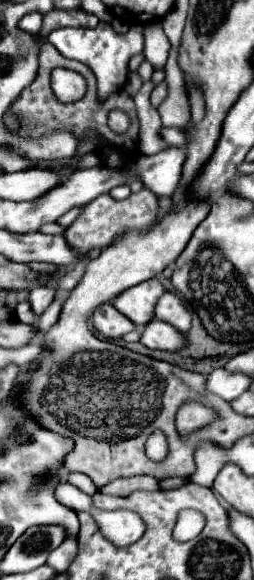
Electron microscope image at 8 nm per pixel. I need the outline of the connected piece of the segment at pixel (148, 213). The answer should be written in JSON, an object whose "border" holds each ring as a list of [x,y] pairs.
{"border":[[[146,188],[140,190],[138,194],[130,194],[126,200],[120,200],[120,202],[114,200],[110,194],[104,194],[82,208],[78,218],[64,230],[64,238],[70,248],[74,248],[78,254],[86,256],[94,248],[98,248],[98,250],[108,248],[120,234],[124,234],[128,230],[148,232],[156,224],[156,220],[158,220],[158,198],[152,192],[148,192]]]}

